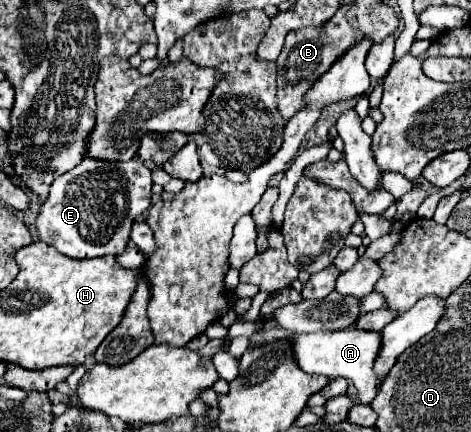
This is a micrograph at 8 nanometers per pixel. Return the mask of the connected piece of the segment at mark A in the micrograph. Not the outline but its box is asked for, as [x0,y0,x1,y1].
[249,319,381,405]

